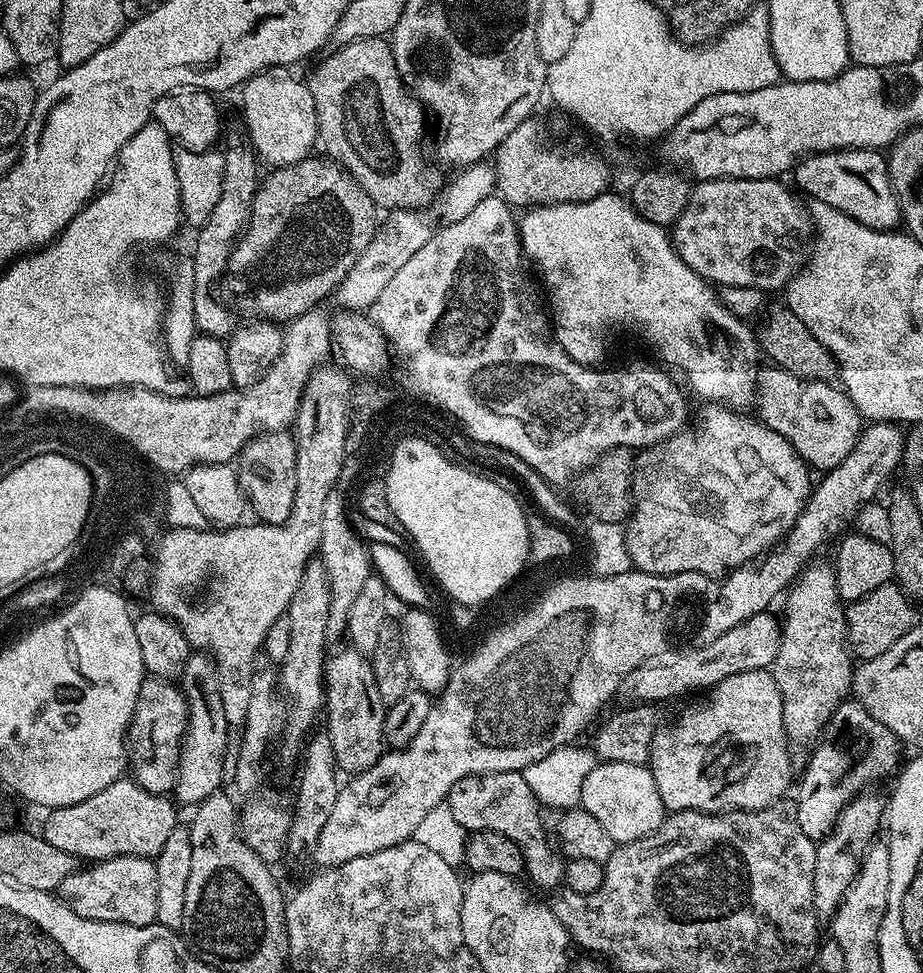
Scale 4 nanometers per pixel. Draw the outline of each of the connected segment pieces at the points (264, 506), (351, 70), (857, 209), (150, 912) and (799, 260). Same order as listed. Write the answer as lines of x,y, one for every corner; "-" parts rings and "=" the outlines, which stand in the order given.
264,430
249,440
248,445
240,451
238,457
238,475
240,491
244,493
247,503
256,511
255,519
261,524
281,524
290,518
290,510
294,510
294,490
296,489
296,438
288,430
=
384,38
351,40
349,44
340,44
337,49
306,76
308,89
314,98
319,143
322,148
324,144
328,151
325,153
341,164
381,209
427,209
439,197
442,182
440,184
439,174
420,153
420,135
424,132
426,109
400,79
391,43
=
841,148
838,152
814,152
797,163
794,169
795,176
797,184
795,187
801,193
802,191
809,192
812,200
826,202
842,210
842,214
862,222
862,226
892,230
901,223
900,204
896,201
896,195
888,177
888,161
879,151
871,148
=
116,856
112,860
101,860
89,863
87,866
77,867
74,874
67,876
60,883
58,889
59,899
74,914
82,918
90,918
98,922
118,922
130,926
146,926
156,923
158,910
158,874
156,865
147,856
=
779,179
701,180
689,191
686,210
672,225
670,235
676,253
703,280
723,287
756,287
765,294
787,289
788,283
804,266
814,236
812,217
807,207
796,201
797,193
780,184

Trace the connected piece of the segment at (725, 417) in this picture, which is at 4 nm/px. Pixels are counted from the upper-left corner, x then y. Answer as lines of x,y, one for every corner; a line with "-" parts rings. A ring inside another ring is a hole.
708,406
704,413
700,416
700,421
696,424
696,436
684,436
685,434
677,434
669,436
667,440
662,440
658,444
652,445
651,448
645,448
639,453
638,463
635,465
635,475
632,478
632,499
634,501
631,513
626,521
624,528
624,537
626,538
626,550
632,559
632,568
638,572
652,572
655,576
660,576
660,566
658,566
658,536
682,536
682,532
688,530
716,530
716,532
734,532
736,540
738,540
738,554
743,564
753,563
757,558
763,557
765,553
776,547
781,540
785,539
786,534
796,525
796,519
800,517
804,505
808,502
810,495
810,483
808,484
809,465
804,463
801,456
797,456
796,452
786,442
786,438
782,438
776,432
768,432
759,436
758,433
752,432
752,424
739,411
733,410
727,406
-
664,524
668,526
680,526
674,532
664,532
660,528
664,528

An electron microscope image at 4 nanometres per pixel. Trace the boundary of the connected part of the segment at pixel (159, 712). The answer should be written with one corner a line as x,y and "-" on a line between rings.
145,675
142,686
138,686
138,702
134,702
126,741
126,764
131,779
142,786
142,790
162,796
175,789
180,747
187,729
188,703
184,693
171,680

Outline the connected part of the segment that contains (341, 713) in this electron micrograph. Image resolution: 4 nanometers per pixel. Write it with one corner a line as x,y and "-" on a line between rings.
345,646
337,652
329,651
324,662
324,703
330,738
334,746
337,769
344,774
370,770
374,762
384,755
384,713
386,705
378,695
378,682
374,678
371,659
357,648

